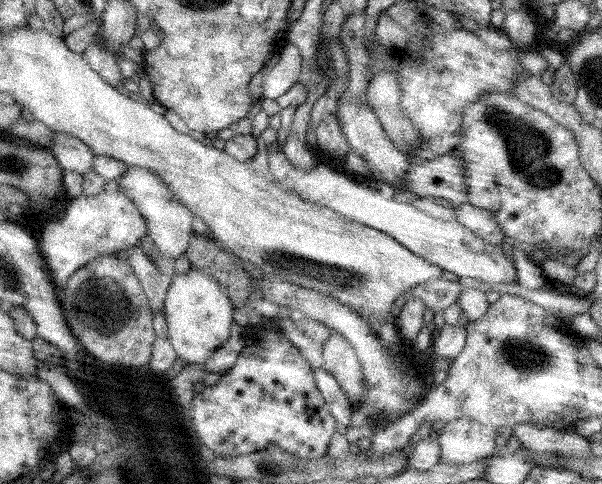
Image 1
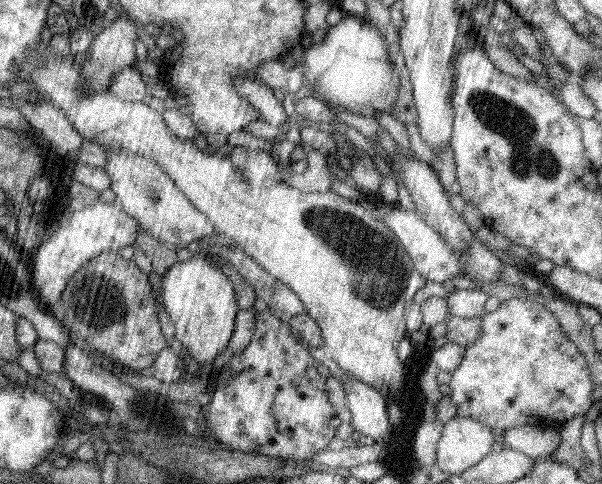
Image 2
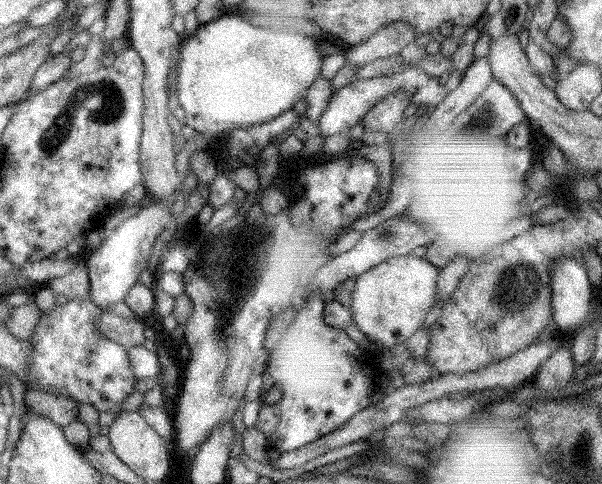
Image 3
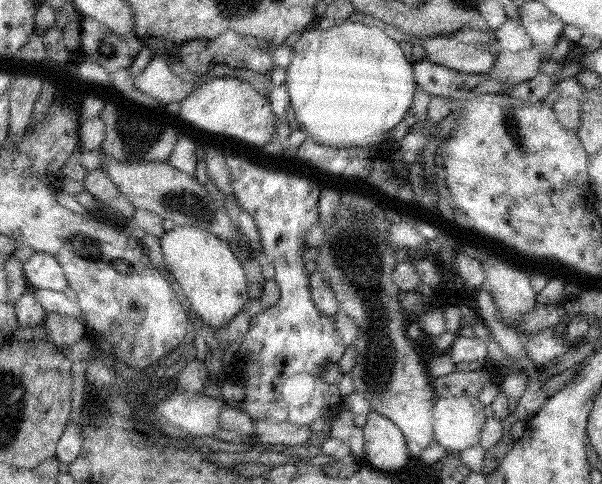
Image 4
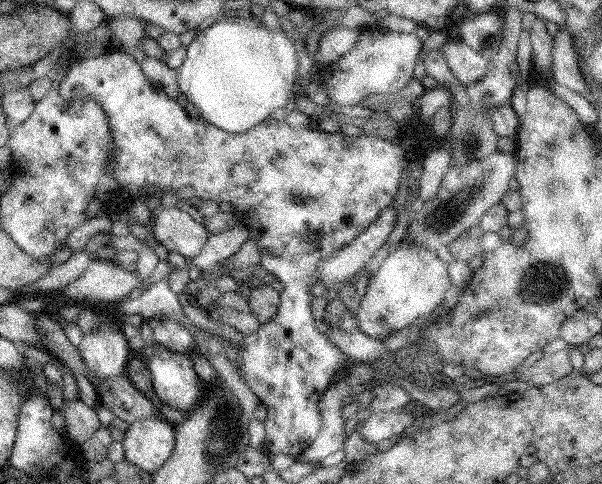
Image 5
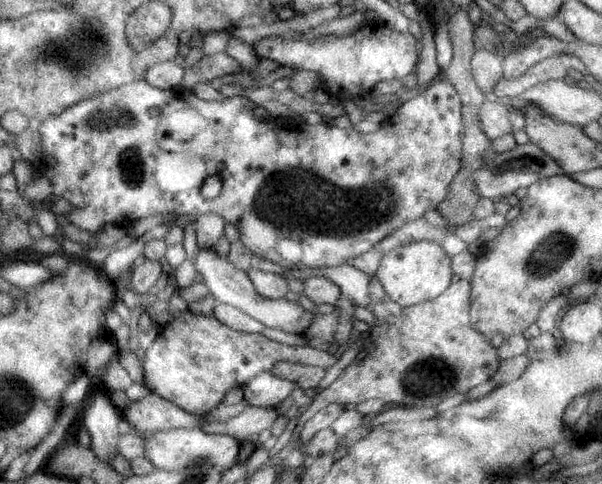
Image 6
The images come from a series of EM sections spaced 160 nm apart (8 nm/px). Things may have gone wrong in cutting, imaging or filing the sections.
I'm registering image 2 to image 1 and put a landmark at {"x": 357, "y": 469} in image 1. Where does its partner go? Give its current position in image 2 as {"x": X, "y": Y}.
{"x": 363, "y": 467}

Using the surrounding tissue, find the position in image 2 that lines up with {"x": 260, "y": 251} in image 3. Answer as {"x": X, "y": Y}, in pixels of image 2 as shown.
{"x": 335, "y": 250}

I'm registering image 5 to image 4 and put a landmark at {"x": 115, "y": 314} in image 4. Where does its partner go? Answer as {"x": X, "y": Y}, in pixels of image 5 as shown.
{"x": 501, "y": 350}

